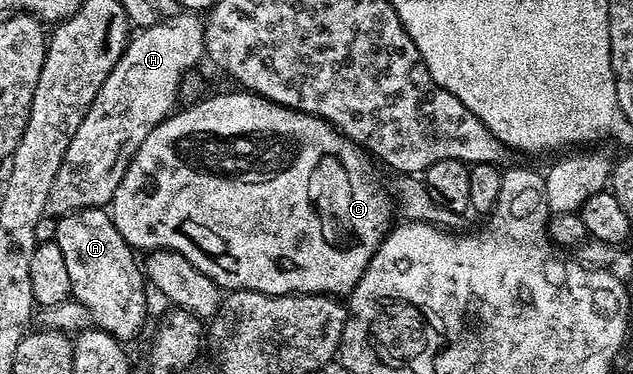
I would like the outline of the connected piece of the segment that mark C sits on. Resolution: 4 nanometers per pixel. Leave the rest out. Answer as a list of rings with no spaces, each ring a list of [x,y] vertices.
[[[236,91],[236,92],[237,92],[237,93],[217,93],[217,94],[215,94],[215,95],[214,95],[214,97],[209,97],[209,98],[207,98],[207,99],[206,99],[206,101],[201,101],[201,100],[198,100],[198,101],[197,101],[197,102],[196,102],[196,103],[193,103],[193,104],[197,104],[197,103],[198,103],[198,105],[193,105],[193,106],[191,106],[191,107],[190,107],[190,109],[185,109],[185,110],[183,110],[183,111],[182,111],[182,113],[180,113],[180,111],[177,111],[177,112],[174,112],[174,113],[173,113],[173,114],[172,114],[172,115],[170,115],[170,116],[168,116],[168,117],[166,117],[166,118],[165,118],[165,120],[164,120],[164,121],[160,121],[160,123],[159,123],[159,124],[158,124],[158,125],[156,125],[156,126],[155,126],[155,127],[154,127],[154,128],[153,128],[153,130],[152,130],[152,131],[150,131],[150,133],[149,133],[149,134],[148,134],[148,135],[147,135],[147,139],[144,139],[144,141],[143,141],[143,143],[142,143],[142,145],[141,145],[141,146],[140,146],[140,147],[139,147],[139,149],[138,149],[138,150],[137,150],[137,151],[135,151],[135,155],[134,155],[134,157],[133,157],[133,158],[132,158],[132,159],[131,159],[131,161],[130,161],[130,165],[129,165],[129,166],[128,166],[128,167],[127,167],[127,169],[126,169],[126,173],[125,173],[125,174],[124,174],[124,175],[123,175],[123,179],[122,179],[122,182],[121,182],[121,183],[119,183],[119,187],[118,187],[118,190],[117,190],[117,191],[115,191],[115,193],[114,193],[114,197],[113,197],[113,199],[112,199],[112,202],[111,202],[111,216],[112,216],[112,219],[113,219],[113,222],[114,222],[114,223],[115,223],[115,227],[116,227],[116,228],[117,228],[117,230],[118,230],[118,231],[119,231],[119,235],[123,235],[123,239],[124,239],[124,240],[125,240],[125,242],[127,242],[127,244],[129,244],[129,246],[130,246],[130,247],[131,247],[131,248],[133,248],[133,249],[134,249],[134,251],[142,251],[142,250],[141,250],[141,249],[145,249],[145,250],[144,250],[144,251],[152,251],[152,250],[154,250],[154,249],[170,249],[170,250],[171,250],[171,251],[175,251],[175,252],[176,252],[176,253],[178,253],[178,254],[179,254],[179,255],[183,255],[183,259],[187,259],[187,263],[191,263],[191,264],[192,264],[192,265],[193,265],[193,266],[194,266],[194,267],[196,267],[196,268],[197,268],[197,269],[198,269],[198,271],[199,271],[199,272],[201,272],[201,273],[202,273],[202,274],[203,274],[203,275],[207,275],[207,276],[208,276],[208,277],[209,277],[209,278],[211,278],[211,280],[213,280],[213,282],[214,282],[214,283],[216,283],[216,284],[217,284],[217,285],[220,285],[220,286],[221,286],[221,288],[222,288],[222,290],[225,290],[225,291],[232,291],[232,290],[235,290],[235,289],[254,289],[254,290],[255,290],[255,291],[259,291],[259,292],[260,292],[260,293],[266,293],[266,294],[267,294],[267,295],[287,295],[287,294],[288,294],[288,293],[324,293],[324,294],[326,294],[326,295],[348,295],[348,294],[350,294],[350,293],[352,293],[352,292],[353,292],[353,289],[354,289],[354,287],[356,287],[356,286],[357,286],[357,284],[358,284],[358,283],[359,283],[359,279],[360,279],[360,278],[361,278],[361,277],[362,277],[362,276],[363,276],[363,274],[364,274],[364,273],[365,273],[365,269],[366,269],[366,268],[367,268],[367,267],[368,267],[368,265],[369,265],[369,264],[370,264],[370,263],[371,263],[371,259],[372,259],[372,258],[373,258],[373,256],[374,256],[374,255],[375,255],[375,251],[376,251],[376,250],[377,250],[377,249],[378,249],[378,247],[379,247],[379,246],[380,246],[380,245],[381,245],[381,241],[382,241],[382,240],[383,240],[383,238],[384,238],[384,237],[385,237],[385,235],[386,235],[386,233],[388,233],[388,232],[389,232],[389,230],[390,230],[390,228],[391,228],[391,222],[389,222],[389,220],[391,220],[391,219],[392,219],[392,217],[393,217],[393,213],[394,213],[394,217],[395,217],[395,205],[394,205],[394,202],[393,202],[393,201],[392,201],[392,200],[391,200],[391,197],[390,197],[390,194],[389,194],[389,197],[388,197],[388,195],[387,195],[387,194],[385,194],[385,193],[384,193],[384,191],[383,191],[383,190],[381,190],[381,185],[380,185],[380,183],[379,183],[379,182],[377,182],[377,181],[376,181],[376,179],[375,179],[375,178],[373,178],[373,165],[374,165],[374,162],[373,162],[373,161],[372,161],[372,160],[371,160],[371,157],[370,157],[370,154],[368,154],[368,153],[366,153],[366,152],[365,152],[365,150],[364,150],[364,149],[362,149],[362,148],[361,148],[361,146],[359,146],[359,145],[356,145],[356,143],[355,143],[355,142],[353,142],[353,140],[352,140],[352,139],[350,139],[350,137],[345,137],[345,136],[344,136],[344,135],[343,135],[343,134],[341,134],[341,133],[340,133],[340,131],[338,131],[338,130],[337,130],[337,128],[335,128],[335,126],[333,126],[333,125],[332,125],[332,123],[330,123],[330,121],[325,121],[325,120],[323,120],[323,118],[321,118],[321,117],[316,117],[316,116],[315,116],[315,115],[311,115],[311,114],[310,114],[310,113],[300,113],[300,112],[299,112],[299,111],[298,111],[298,110],[297,110],[297,109],[288,109],[288,108],[287,108],[287,106],[285,106],[285,105],[277,105],[277,104],[275,104],[275,102],[273,102],[273,101],[268,101],[268,99],[266,99],[266,98],[265,98],[265,97],[260,97],[260,96],[259,96],[259,95],[258,95],[258,94],[257,94],[257,93],[251,93],[251,92],[248,92],[248,91]]]

